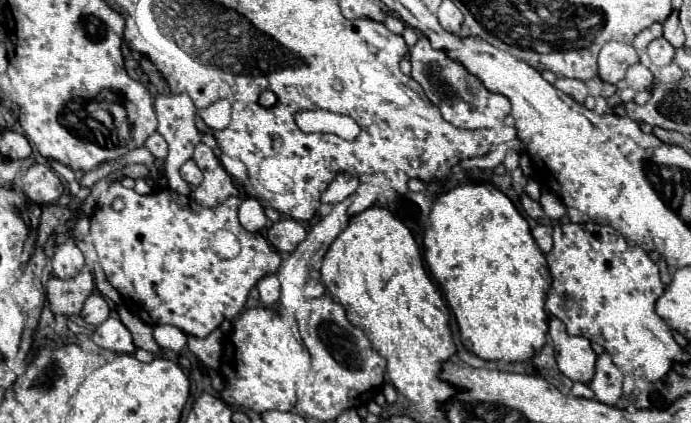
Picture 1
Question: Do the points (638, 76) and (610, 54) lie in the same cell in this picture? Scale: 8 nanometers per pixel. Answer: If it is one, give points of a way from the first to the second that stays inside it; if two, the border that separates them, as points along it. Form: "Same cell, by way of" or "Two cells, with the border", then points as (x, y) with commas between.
Two cells, with the border (623, 83), (623, 80), (626, 77), (627, 69), (631, 65), (634, 65), (635, 63), (642, 61)

